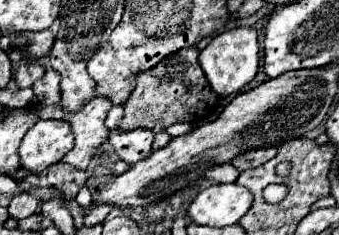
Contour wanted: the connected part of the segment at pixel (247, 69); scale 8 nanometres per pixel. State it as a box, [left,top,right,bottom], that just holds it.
[199,27,259,97]

